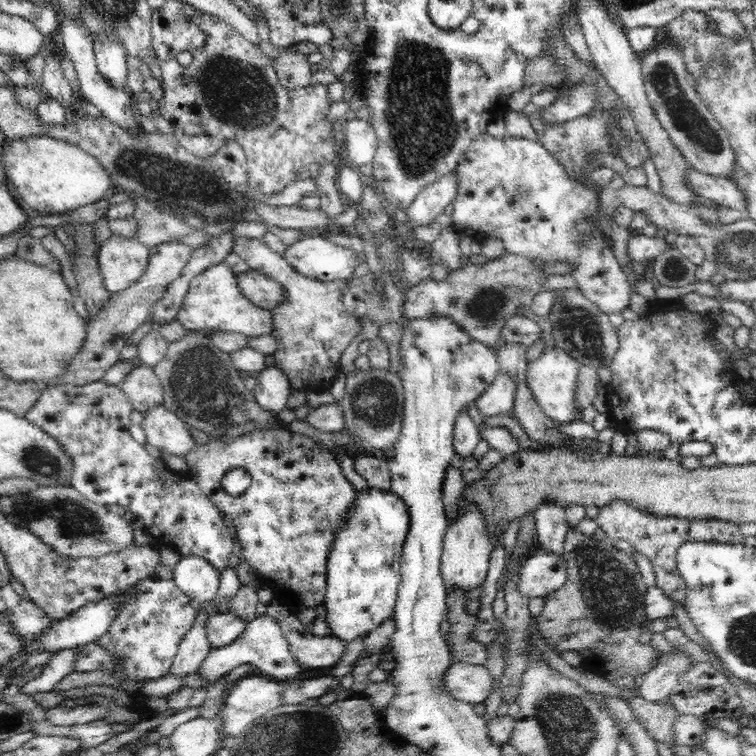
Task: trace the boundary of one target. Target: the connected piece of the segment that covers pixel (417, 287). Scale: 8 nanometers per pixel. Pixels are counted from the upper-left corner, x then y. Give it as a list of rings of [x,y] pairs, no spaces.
[[[505,251],[500,258],[489,260],[482,265],[471,263],[464,268],[448,270],[445,280],[436,281],[432,277],[421,280],[406,292],[401,313],[409,320],[421,317],[446,317],[458,325],[468,336],[490,347],[496,353],[504,342],[502,328],[506,325],[508,318],[520,315],[520,310],[531,308],[534,296],[543,291],[542,282],[545,278],[547,276],[542,263]]]

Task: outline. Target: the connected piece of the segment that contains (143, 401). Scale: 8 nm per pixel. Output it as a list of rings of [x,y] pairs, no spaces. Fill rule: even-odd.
[[[134,367],[119,385],[138,412],[148,412],[163,404],[163,386],[153,367]]]

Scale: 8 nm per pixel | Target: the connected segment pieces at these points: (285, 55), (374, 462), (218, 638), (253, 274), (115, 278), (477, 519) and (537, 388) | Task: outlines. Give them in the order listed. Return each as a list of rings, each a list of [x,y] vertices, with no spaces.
[[[284,50],[272,63],[280,82],[289,89],[308,86],[312,82],[313,72],[317,69],[308,61],[308,57],[299,51],[292,53]]]
[[[358,450],[357,453],[354,456],[354,468],[368,482],[369,487],[390,491],[392,477],[388,463],[378,460],[370,450]]]
[[[232,611],[209,617],[206,622],[209,645],[212,649],[218,649],[232,644],[244,632],[246,625],[246,621]]]
[[[255,270],[236,274],[242,295],[256,307],[272,311],[285,302],[284,287],[272,278]]]
[[[112,235],[99,248],[98,263],[106,290],[117,293],[130,288],[149,263],[149,248],[135,239]]]
[[[478,507],[464,509],[453,523],[449,523],[440,562],[440,574],[444,579],[446,594],[454,587],[460,587],[469,592],[472,588],[482,586],[490,564],[491,547],[486,532],[488,532],[486,519]]]
[[[558,346],[546,347],[538,358],[528,363],[526,382],[530,392],[534,395],[540,410],[557,423],[568,424],[582,419],[582,413],[578,413],[575,402],[579,366],[580,363],[576,359]]]

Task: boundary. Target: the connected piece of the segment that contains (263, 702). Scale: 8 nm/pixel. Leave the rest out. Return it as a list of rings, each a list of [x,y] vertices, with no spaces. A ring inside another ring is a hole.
[[[246,676],[236,681],[231,685],[220,712],[223,735],[242,739],[256,722],[282,705],[282,696],[286,688],[286,683],[275,681],[269,676]]]

